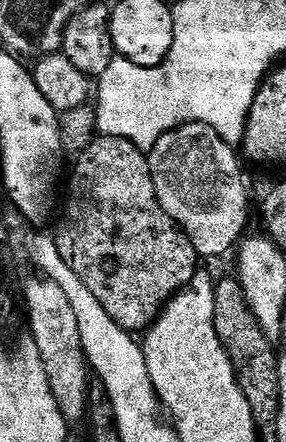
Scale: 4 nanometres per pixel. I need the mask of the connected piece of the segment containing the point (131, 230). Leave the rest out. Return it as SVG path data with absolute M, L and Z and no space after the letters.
M99 136L88 147L83 154L77 155L74 171L70 174L70 187L66 190L66 207L62 210L62 219L58 222L58 231L52 234L56 248L60 252L60 256L64 256L64 264L68 264L68 268L72 268L72 272L76 272L76 276L80 276L80 280L84 280L84 288L88 288L88 292L92 292L92 296L96 296L96 300L100 300L100 308L104 308L104 312L108 312L108 316L112 316L112 320L116 320L116 324L120 324L122 330L131 332L145 331L153 326L154 319L162 313L162 309L167 302L176 294L181 294L193 283L194 275L199 273L200 257L194 250L192 240L186 234L186 231L174 222L172 216L161 207L160 200L156 196L156 187L153 184L152 172L149 170L149 160L147 155L136 144L132 144L123 138L108 138Z

